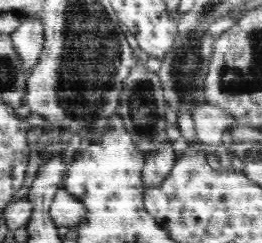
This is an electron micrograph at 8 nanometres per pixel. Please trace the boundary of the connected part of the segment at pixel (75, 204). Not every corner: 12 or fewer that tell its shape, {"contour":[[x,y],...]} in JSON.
{"contour":[[63,186],[49,214],[56,227],[75,227],[85,216],[81,200]]}

